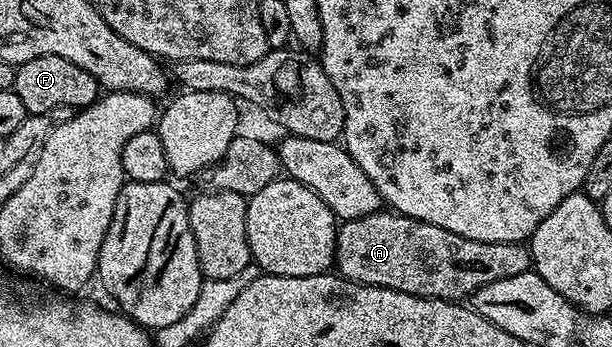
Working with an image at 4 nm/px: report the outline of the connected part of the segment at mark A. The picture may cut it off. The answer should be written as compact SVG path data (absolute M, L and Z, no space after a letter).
M381 210L366 214L366 218L343 221L336 229L334 268L345 280L398 290L402 294L433 296L435 300L463 301L482 286L498 282L498 278L514 278L514 274L529 271L531 263L531 251L523 243L478 242L462 238L462 234L450 234L450 230L442 230L442 226L401 216L399 212L391 210Z

